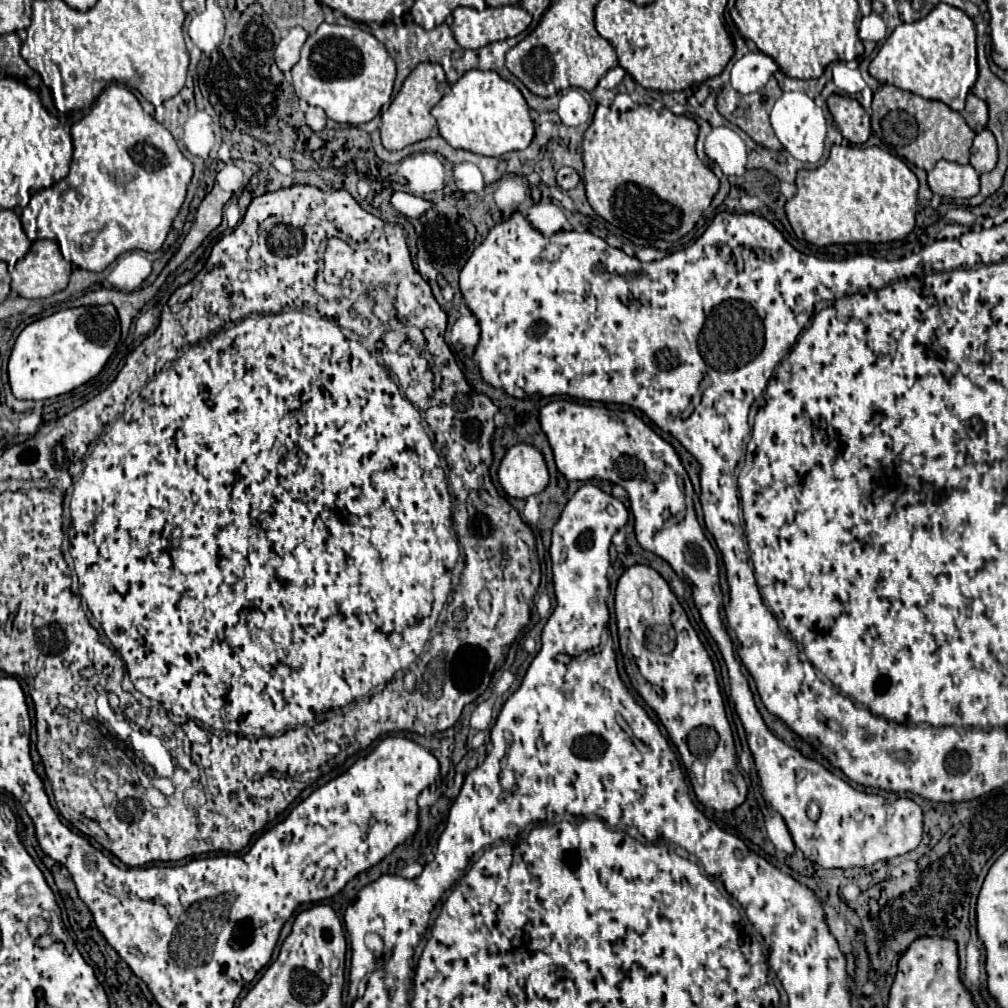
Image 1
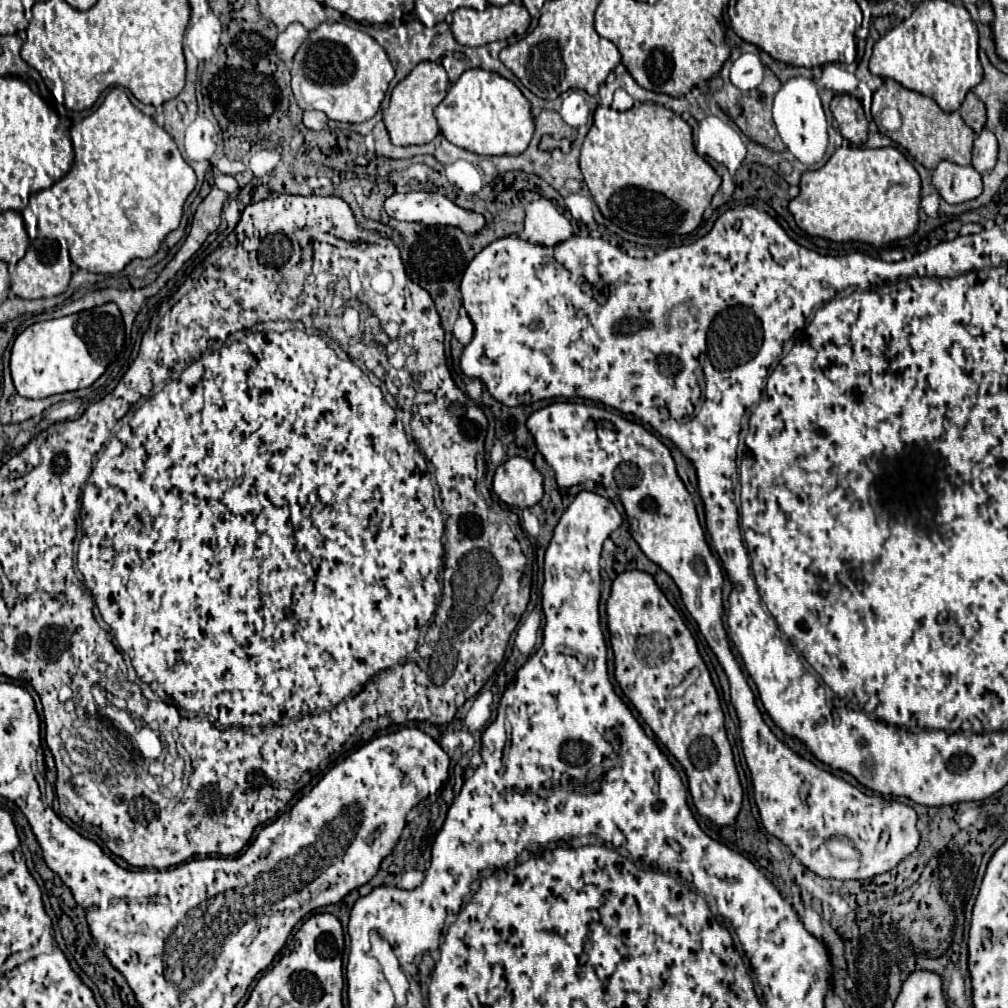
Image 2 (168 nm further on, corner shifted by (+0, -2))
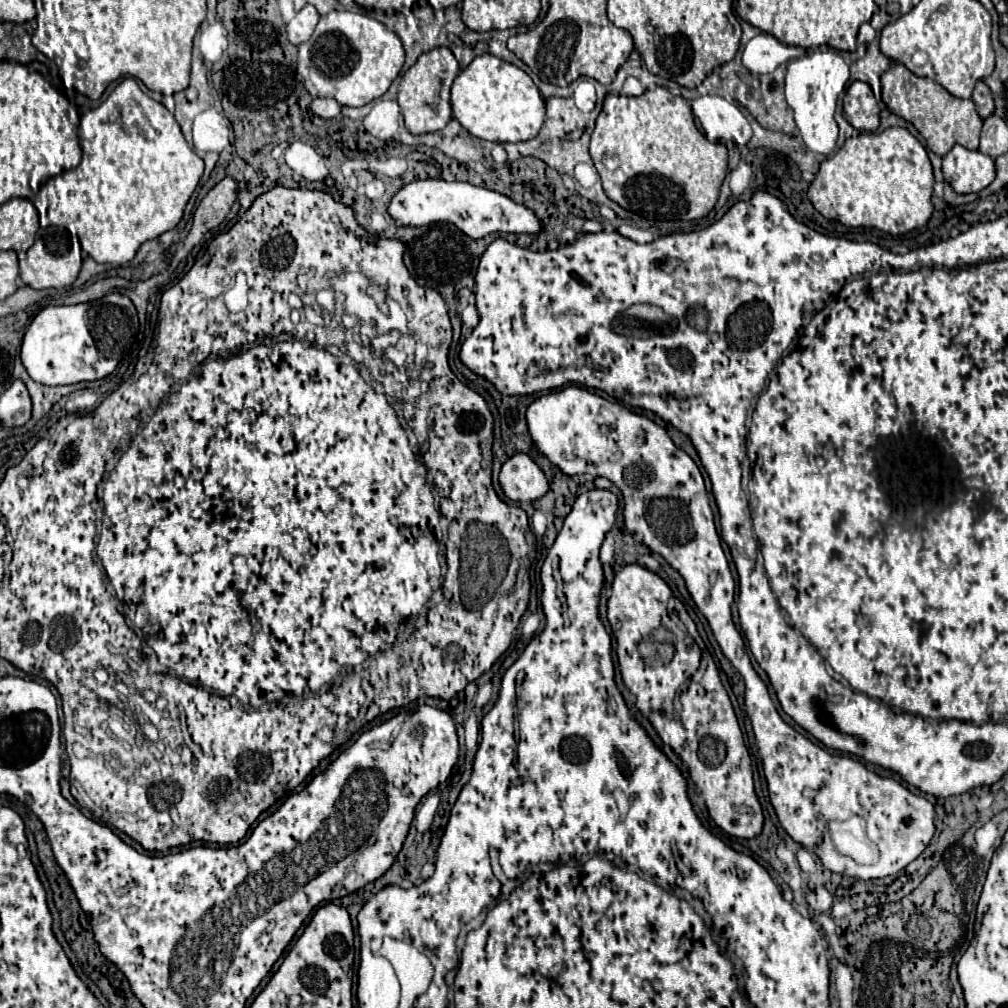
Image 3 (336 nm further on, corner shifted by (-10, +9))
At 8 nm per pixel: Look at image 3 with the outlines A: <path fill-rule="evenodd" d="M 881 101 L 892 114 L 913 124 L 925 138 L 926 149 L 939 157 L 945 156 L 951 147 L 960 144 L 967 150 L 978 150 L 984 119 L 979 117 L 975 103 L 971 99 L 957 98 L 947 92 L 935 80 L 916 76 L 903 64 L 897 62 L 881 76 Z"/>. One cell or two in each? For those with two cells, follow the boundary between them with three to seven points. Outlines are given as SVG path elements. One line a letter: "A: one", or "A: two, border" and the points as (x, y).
A: one

